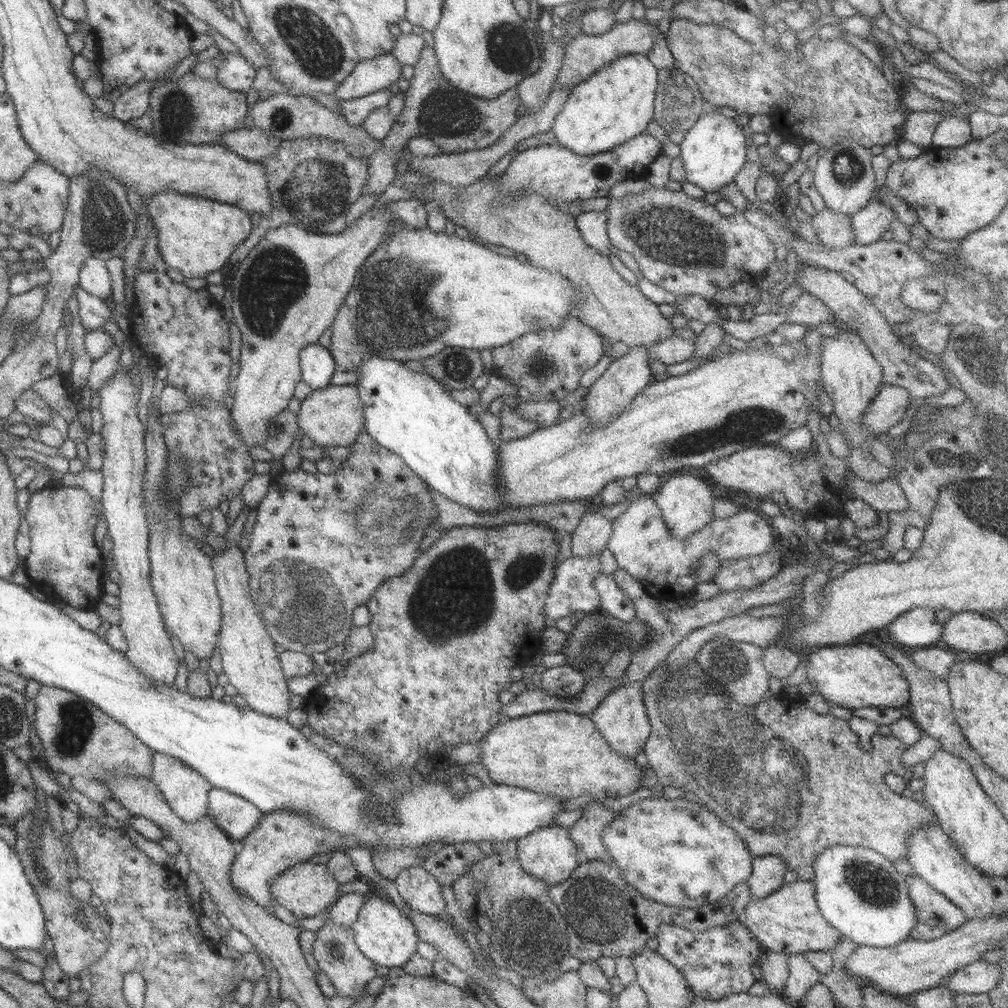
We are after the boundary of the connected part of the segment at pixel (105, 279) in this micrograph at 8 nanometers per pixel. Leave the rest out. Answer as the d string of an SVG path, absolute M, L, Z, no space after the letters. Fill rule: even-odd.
M90 257L84 262L83 268L79 273L79 283L77 285L104 300L109 296L112 298L112 281L109 271L107 270L106 262L97 258Z

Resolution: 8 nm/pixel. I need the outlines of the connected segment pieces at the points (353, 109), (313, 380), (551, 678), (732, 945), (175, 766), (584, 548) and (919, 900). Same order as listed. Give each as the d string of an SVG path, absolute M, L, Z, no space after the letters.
M388 88L376 90L376 92L362 98L340 100L340 104L342 105L340 114L348 125L362 126L363 122L370 115L370 112L389 103L391 95L390 88Z
M320 343L307 344L299 354L301 364L301 380L302 383L308 384L314 391L323 389L331 384L331 376L337 369L334 357L328 348L320 345Z
M572 665L555 666L548 668L542 673L542 687L552 696L560 699L569 699L572 695L577 695L586 684L587 677Z
M740 921L703 931L662 924L655 932L655 938L658 940L658 955L678 968L692 995L718 1001L732 994L748 993L757 982L752 965L760 962L764 949Z
M154 752L153 781L162 791L170 808L184 822L202 820L209 812L208 793L213 787L199 772L172 756Z
M596 508L591 509L572 534L572 554L574 557L600 555L607 549L614 526L612 519L604 518Z
M907 876L905 881L917 918L909 934L910 939L936 940L967 921L956 904L920 876Z

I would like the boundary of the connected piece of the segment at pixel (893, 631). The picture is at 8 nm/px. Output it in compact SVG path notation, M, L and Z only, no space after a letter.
M916 608L893 620L883 634L892 644L898 642L898 644L906 644L906 646L919 648L920 646L935 646L935 643L941 640L943 630L943 624L936 621L936 612L934 610L930 610L930 608Z

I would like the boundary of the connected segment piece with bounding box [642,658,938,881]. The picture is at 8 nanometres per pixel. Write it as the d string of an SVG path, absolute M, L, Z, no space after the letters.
M695 658L683 665L669 665L666 661L656 665L642 683L643 701L652 725L652 732L645 744L644 751L649 764L656 773L659 787L671 786L672 788L681 788L685 793L694 792L700 802L708 806L710 810L714 811L730 828L733 828L738 833L738 836L747 844L753 857L781 856L787 862L787 870L789 868L796 869L799 873L798 879L811 881L814 876L814 861L825 848L836 845L871 848L894 862L899 858L907 859L905 840L910 833L914 832L915 828L921 827L926 823L938 823L937 817L926 803L922 804L915 801L914 798L909 799L904 797L904 795L896 794L885 783L884 777L889 772L902 776L906 781L911 780L913 776L912 767L909 767L902 760L902 755L907 750L907 746L904 742L900 742L899 738L892 734L874 733L870 740L872 747L868 752L864 752L859 748L860 740L858 735L850 728L847 720L834 717L832 714L818 714L802 701L800 693L793 697L784 690L778 694L774 694L769 690L758 704L745 705L740 704L730 695L726 695L722 688L721 684L710 680Z

